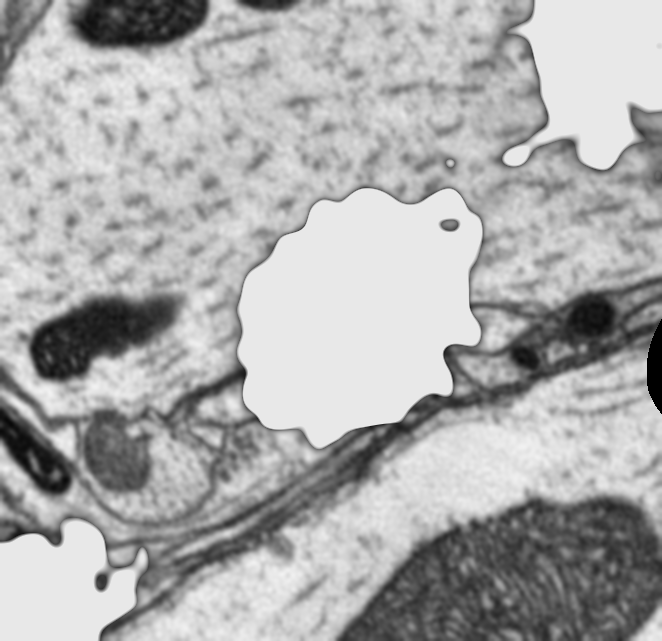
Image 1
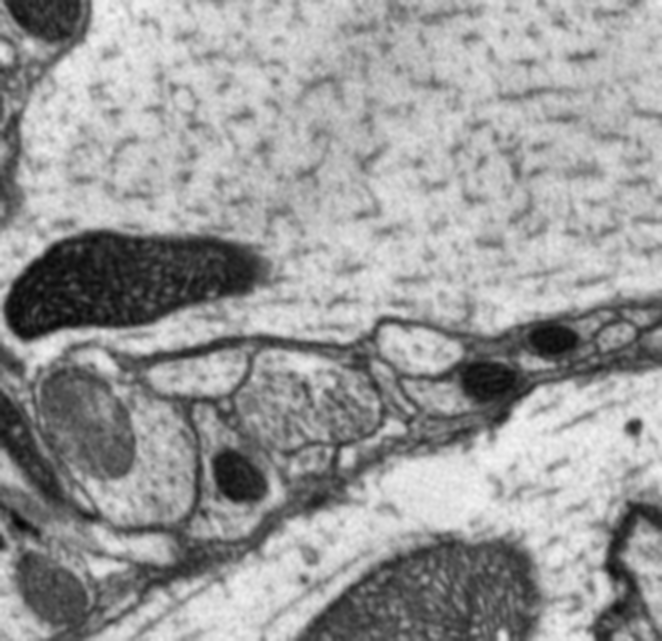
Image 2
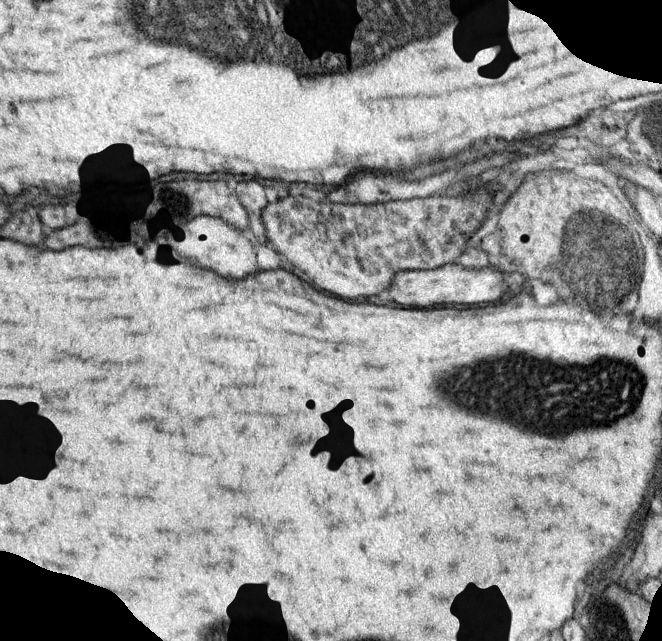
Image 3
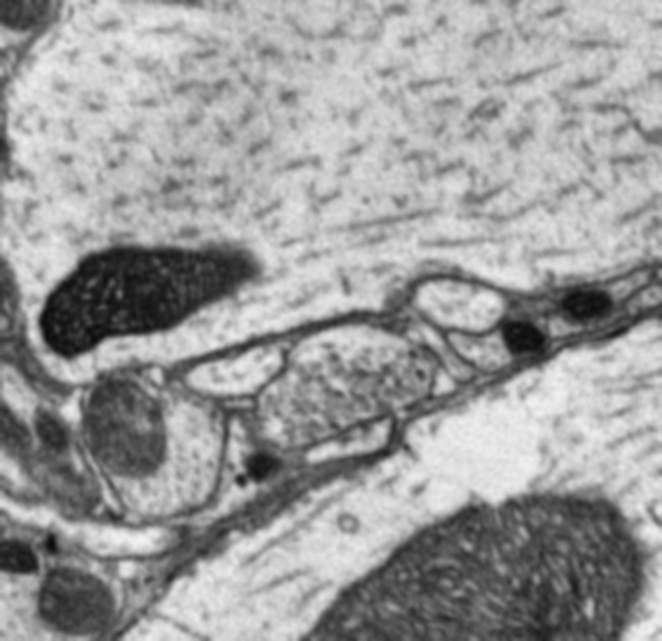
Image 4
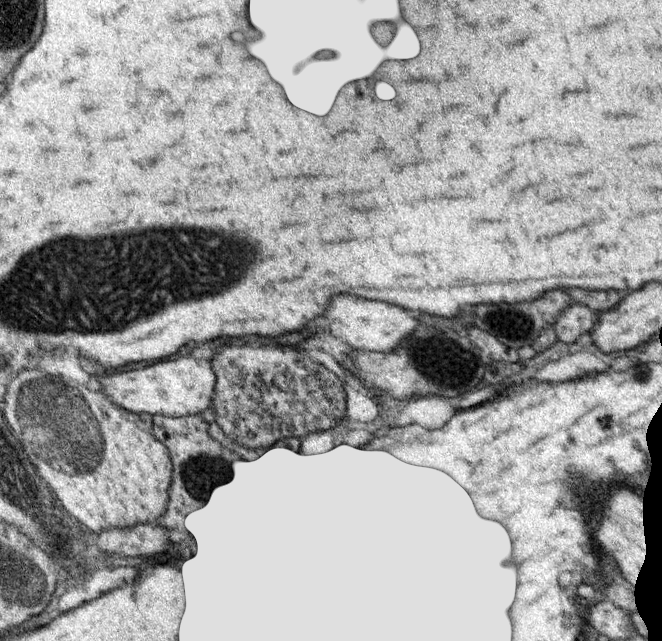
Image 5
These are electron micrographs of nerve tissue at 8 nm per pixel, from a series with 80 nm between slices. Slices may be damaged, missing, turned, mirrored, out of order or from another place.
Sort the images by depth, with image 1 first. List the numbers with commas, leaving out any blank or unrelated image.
1, 3, 4, 2, 5

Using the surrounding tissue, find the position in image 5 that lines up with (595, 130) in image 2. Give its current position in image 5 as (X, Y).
(560, 105)

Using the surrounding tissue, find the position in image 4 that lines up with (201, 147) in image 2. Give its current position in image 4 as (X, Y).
(218, 141)

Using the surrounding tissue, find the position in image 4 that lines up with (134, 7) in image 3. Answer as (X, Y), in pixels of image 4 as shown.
(635, 516)

